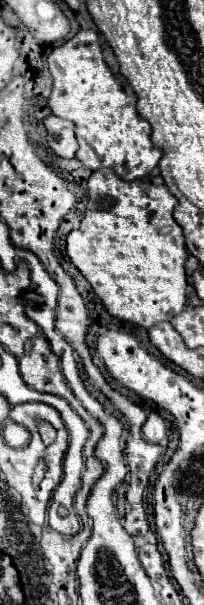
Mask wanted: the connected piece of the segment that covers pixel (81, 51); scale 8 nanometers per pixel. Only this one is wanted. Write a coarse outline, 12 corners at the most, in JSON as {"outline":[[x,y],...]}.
{"outline":[[96,31],[48,55],[48,103],[76,159],[124,181],[162,151],[108,69]]}

